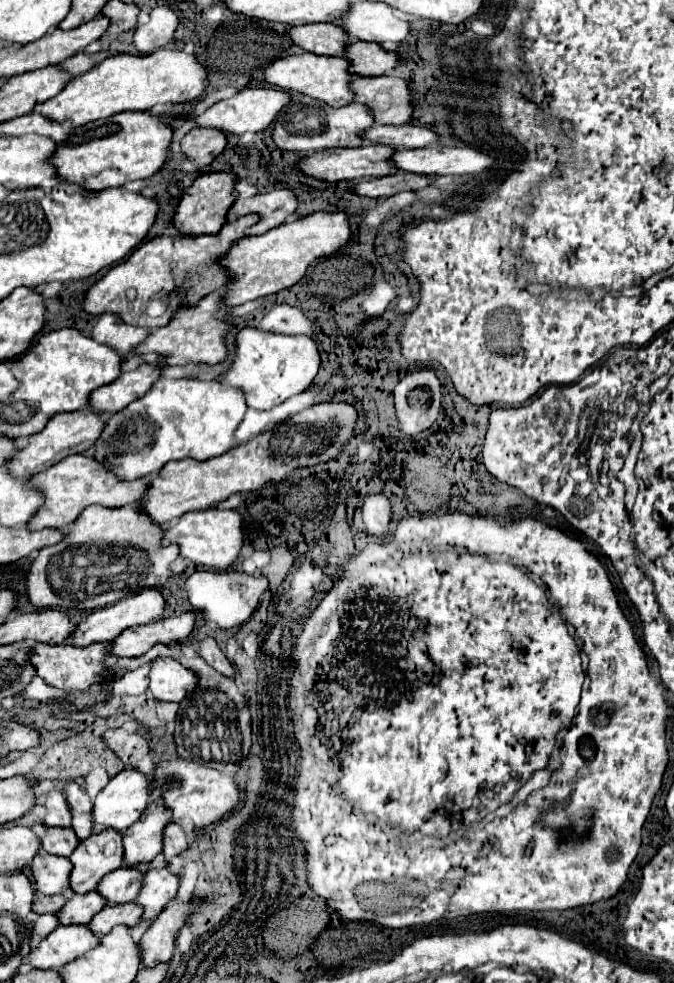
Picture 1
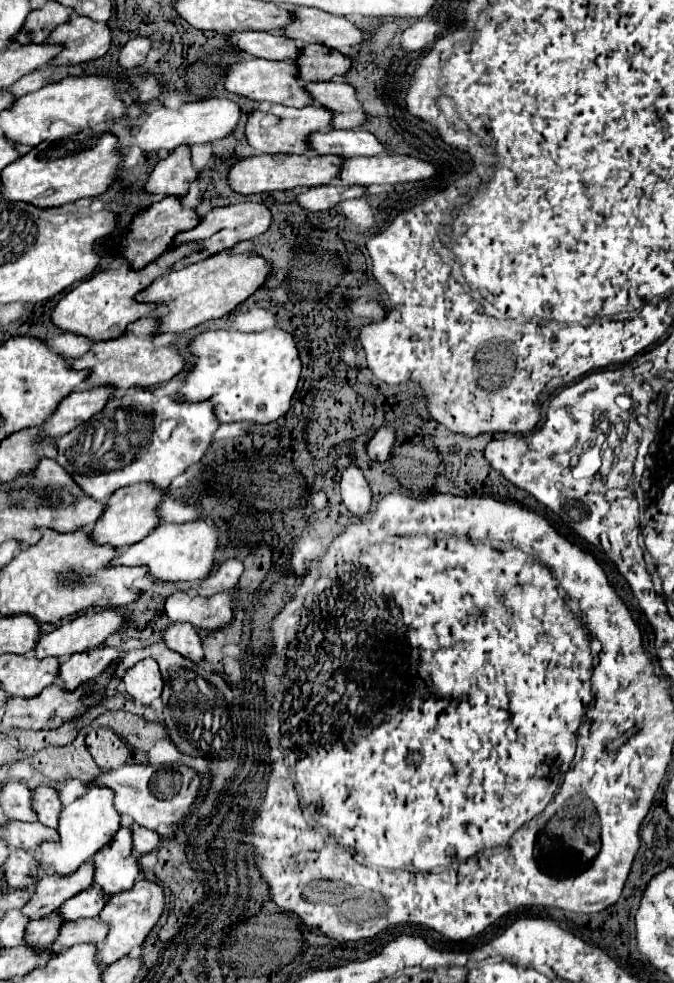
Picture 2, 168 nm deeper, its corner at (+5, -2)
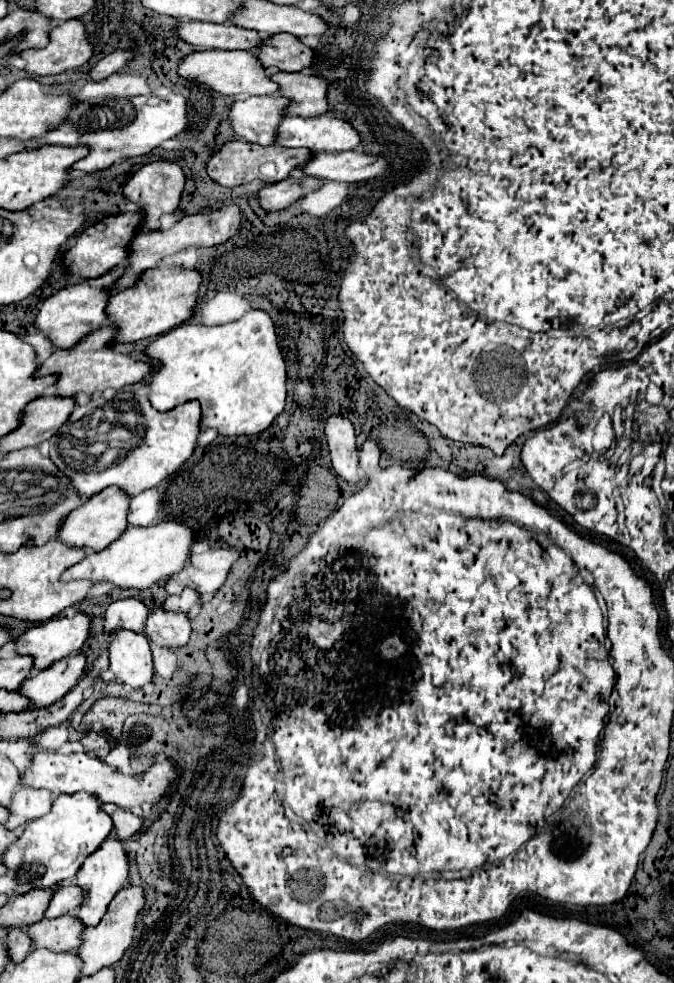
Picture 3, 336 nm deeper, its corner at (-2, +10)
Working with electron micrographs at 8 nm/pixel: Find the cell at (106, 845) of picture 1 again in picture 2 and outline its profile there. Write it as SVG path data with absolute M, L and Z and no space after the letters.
M86 862L70 876L44 874L42 880L36 884L36 892L20 912L24 912L24 916L28 916L30 920L38 920L52 914L56 908L60 908L60 904L64 904L64 900L92 886L92 872L94 866Z

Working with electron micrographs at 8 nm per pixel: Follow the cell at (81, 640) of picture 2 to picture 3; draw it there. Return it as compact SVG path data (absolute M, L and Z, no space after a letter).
M77 612L73 618L51 618L29 628L17 638L17 652L35 656L35 668L43 670L49 664L75 654L91 634L91 616Z

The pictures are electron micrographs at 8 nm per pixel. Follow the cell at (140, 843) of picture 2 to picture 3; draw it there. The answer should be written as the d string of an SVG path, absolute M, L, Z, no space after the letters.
M103 804L103 810L109 812L109 816L113 818L113 826L115 832L121 840L133 838L139 832L143 832L143 818L131 812L123 812L123 808L119 808L117 804Z

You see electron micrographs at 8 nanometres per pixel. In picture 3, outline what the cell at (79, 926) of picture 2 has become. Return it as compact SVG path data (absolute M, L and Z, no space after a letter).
M71 914L59 918L43 918L39 924L31 924L31 938L37 948L47 948L53 952L75 950L83 942L85 924Z

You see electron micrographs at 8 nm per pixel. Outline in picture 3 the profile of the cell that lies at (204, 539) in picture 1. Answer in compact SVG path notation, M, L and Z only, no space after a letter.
M163 520L155 526L145 528L133 526L127 528L127 532L123 532L123 536L115 540L115 544L109 544L101 552L91 552L81 562L71 566L63 574L63 580L89 578L95 582L113 582L121 588L149 588L151 584L165 580L185 568L195 540L197 530L179 520Z

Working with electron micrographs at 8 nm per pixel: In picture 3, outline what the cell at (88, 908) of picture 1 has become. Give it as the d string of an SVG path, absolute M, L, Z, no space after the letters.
M11 928L9 936L5 940L7 940L7 946L11 948L11 956L15 956L13 962L23 962L23 958L33 948L33 940L31 940L29 932L23 928Z

